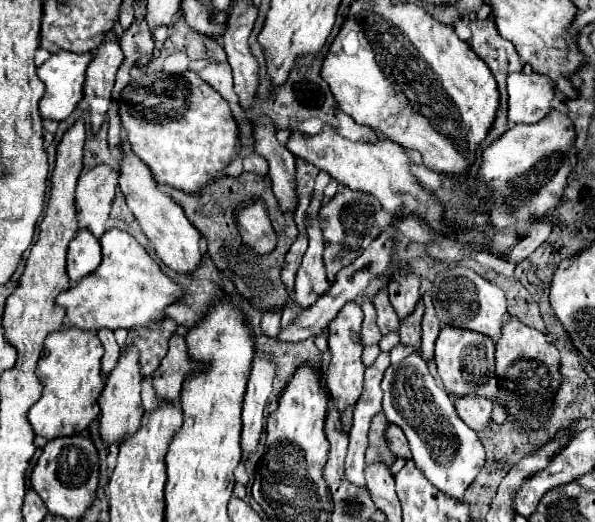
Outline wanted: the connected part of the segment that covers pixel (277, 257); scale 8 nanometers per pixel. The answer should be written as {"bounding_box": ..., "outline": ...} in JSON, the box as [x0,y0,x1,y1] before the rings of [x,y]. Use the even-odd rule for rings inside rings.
{"bounding_box":[164,173,298,311],"outline":[[[242,173],[240,177],[224,175],[224,177],[220,177],[218,181],[210,183],[208,187],[204,187],[200,193],[194,193],[194,195],[182,193],[178,189],[168,189],[168,187],[164,187],[164,191],[176,203],[180,203],[184,207],[192,225],[208,239],[208,255],[214,259],[216,267],[222,269],[232,279],[232,283],[236,285],[236,291],[244,299],[252,301],[260,311],[284,307],[288,303],[288,295],[286,295],[284,285],[280,281],[280,269],[282,269],[284,255],[288,253],[292,241],[296,241],[296,237],[298,237],[298,231],[296,231],[292,215],[284,215],[280,211],[278,201],[272,193],[270,177],[260,177],[260,175],[254,175],[254,173]],[[252,197],[258,197],[266,203],[268,213],[272,217],[274,231],[278,235],[276,249],[270,255],[264,255],[264,257],[254,257],[248,249],[244,249],[244,245],[240,241],[240,235],[238,235],[238,229],[236,229],[236,223],[234,223],[236,207],[246,203]]]}

